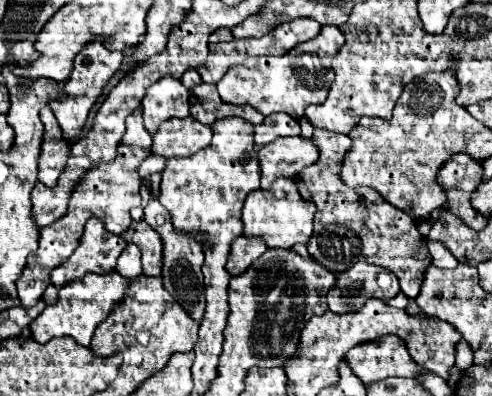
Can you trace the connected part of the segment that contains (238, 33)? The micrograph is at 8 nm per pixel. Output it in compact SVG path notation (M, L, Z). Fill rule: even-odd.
M250 16L246 18L240 26L232 28L232 34L234 38L246 38L246 36L260 36L262 34L262 28L266 24L264 22L258 22L258 16Z

